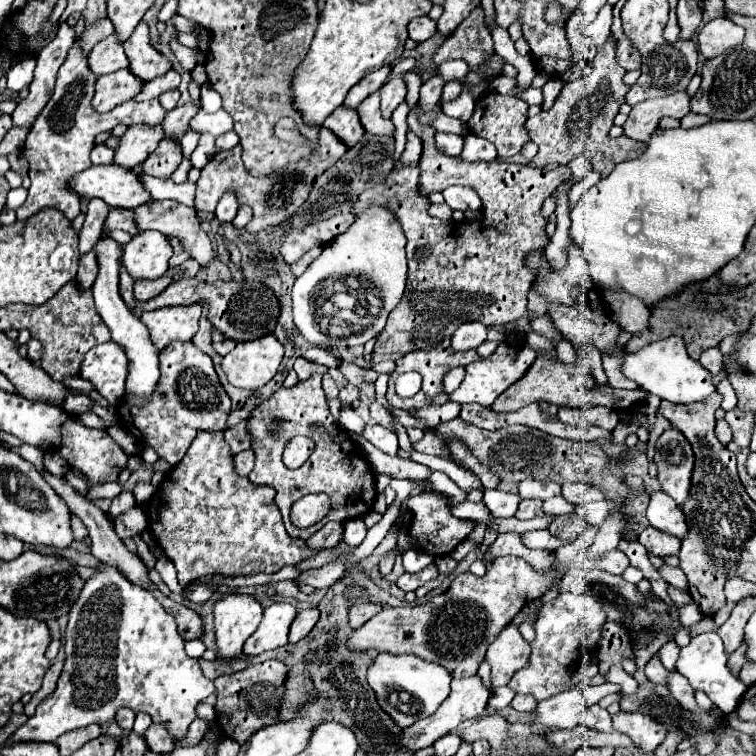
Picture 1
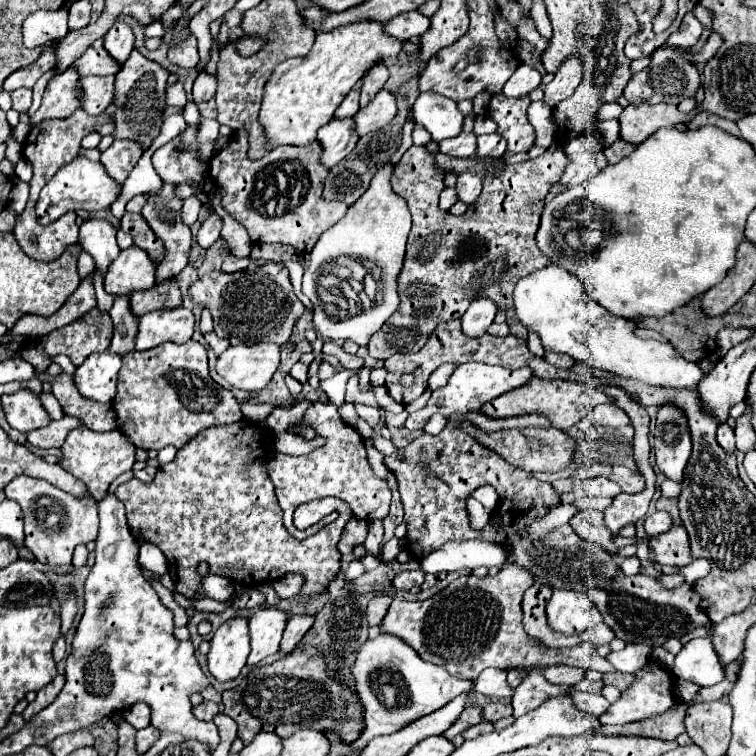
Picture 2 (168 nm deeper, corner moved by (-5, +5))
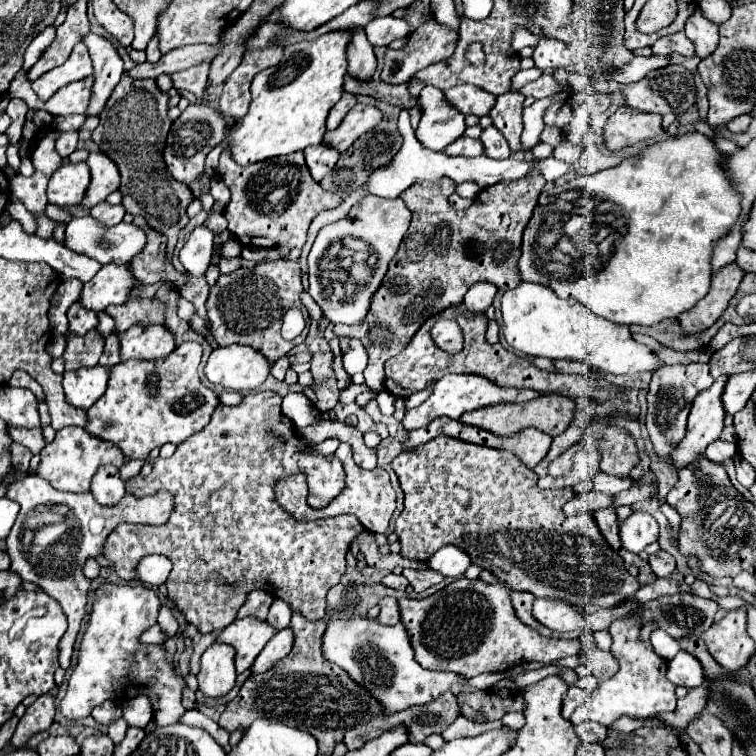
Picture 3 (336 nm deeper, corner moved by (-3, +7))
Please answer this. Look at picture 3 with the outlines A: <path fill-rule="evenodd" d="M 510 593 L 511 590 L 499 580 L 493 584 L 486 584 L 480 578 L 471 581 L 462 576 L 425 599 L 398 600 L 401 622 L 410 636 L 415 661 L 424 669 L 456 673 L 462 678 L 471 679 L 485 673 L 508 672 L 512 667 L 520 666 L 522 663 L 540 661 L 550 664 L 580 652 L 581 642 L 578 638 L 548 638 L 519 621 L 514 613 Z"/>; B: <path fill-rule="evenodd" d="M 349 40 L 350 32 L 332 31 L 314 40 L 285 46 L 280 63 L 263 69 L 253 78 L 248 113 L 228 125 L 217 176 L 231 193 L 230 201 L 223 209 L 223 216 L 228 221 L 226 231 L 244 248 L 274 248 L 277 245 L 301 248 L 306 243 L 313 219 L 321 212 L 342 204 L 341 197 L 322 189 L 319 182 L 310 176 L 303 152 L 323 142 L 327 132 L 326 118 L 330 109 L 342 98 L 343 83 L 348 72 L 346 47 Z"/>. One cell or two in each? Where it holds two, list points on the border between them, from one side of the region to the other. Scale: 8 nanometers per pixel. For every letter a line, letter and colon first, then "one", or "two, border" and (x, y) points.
A: one
B: two, border (223, 150), (237, 164), (243, 166), (298, 150), (302, 152)

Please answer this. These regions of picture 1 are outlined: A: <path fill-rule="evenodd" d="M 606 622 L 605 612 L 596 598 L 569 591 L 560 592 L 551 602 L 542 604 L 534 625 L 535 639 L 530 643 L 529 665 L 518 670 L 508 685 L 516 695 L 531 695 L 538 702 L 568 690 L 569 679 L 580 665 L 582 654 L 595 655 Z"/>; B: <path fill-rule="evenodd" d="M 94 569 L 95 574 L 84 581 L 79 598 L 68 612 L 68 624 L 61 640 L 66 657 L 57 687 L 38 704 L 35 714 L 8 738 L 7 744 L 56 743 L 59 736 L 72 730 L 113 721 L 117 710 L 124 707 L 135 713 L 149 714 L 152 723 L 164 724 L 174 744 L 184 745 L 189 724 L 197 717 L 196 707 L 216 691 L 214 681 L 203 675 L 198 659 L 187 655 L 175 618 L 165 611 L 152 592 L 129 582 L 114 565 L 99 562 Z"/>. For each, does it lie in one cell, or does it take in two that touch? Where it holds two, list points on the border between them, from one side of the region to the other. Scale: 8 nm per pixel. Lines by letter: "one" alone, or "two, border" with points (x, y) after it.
A: one
B: one

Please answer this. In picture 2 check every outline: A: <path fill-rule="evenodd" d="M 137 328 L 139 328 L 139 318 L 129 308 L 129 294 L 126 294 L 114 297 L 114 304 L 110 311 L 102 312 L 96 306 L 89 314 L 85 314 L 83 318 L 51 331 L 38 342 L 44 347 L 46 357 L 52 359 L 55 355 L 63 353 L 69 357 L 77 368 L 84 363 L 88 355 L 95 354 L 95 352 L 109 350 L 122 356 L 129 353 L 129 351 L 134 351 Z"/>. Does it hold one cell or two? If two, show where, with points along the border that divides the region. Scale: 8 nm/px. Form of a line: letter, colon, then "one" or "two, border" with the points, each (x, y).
A: two, border (108, 312), (113, 324), (109, 349)

